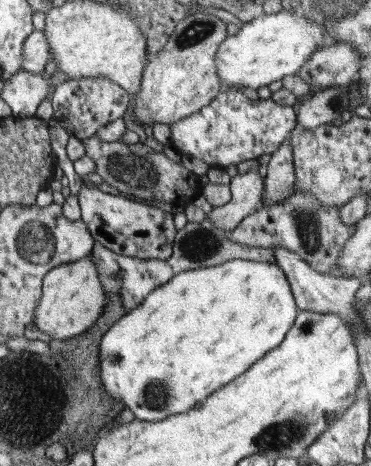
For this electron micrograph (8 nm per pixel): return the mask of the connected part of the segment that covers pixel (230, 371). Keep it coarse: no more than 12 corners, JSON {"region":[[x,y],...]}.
{"region":[[275,262],[176,274],[101,337],[105,393],[160,421],[298,312]]}

